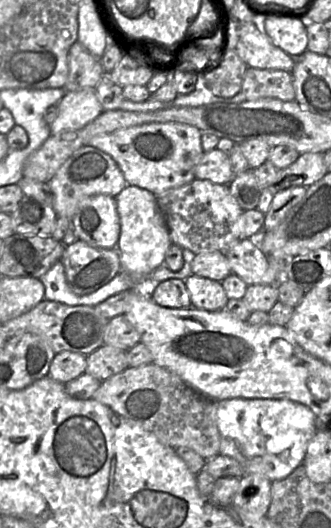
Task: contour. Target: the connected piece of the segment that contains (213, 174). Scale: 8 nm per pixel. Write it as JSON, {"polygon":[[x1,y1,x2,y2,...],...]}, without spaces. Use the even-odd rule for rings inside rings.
{"polygon":[[216,148,204,153,195,171,196,179,220,185,228,185,234,177,230,154]]}

